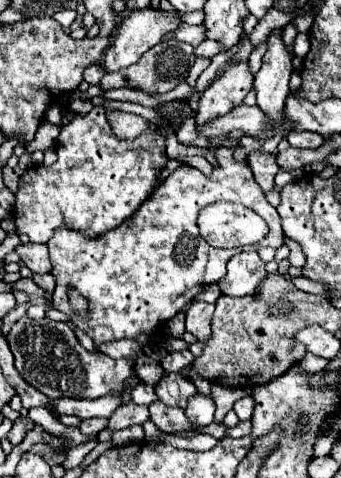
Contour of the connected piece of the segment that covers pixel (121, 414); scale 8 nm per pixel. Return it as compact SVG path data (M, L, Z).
M128 402L124 406L118 406L118 410L114 410L114 414L108 420L106 430L110 432L118 432L118 430L126 430L130 426L136 424L144 424L148 418L148 406L138 406L134 402Z

